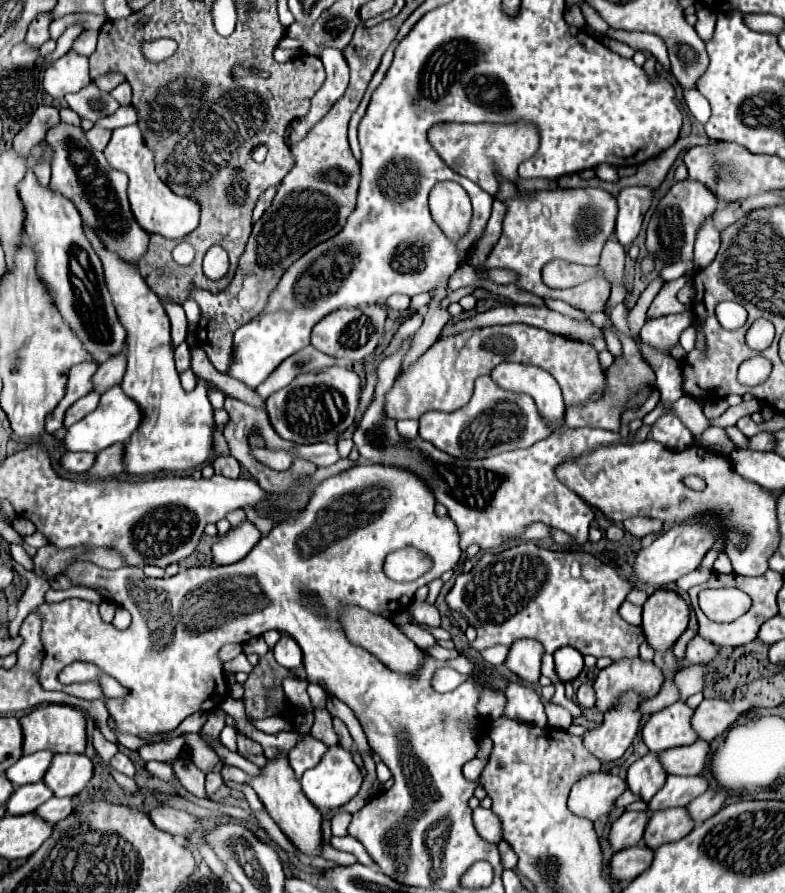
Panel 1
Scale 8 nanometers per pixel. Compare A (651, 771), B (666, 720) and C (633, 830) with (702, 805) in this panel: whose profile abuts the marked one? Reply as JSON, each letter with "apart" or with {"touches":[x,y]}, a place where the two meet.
{"A":"apart","B":"apart","C":"apart"}

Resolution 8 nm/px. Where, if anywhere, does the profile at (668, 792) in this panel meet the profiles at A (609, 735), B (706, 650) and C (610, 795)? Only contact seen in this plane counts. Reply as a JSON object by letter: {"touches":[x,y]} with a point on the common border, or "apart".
{"A":"apart","B":"apart","C":"apart"}

